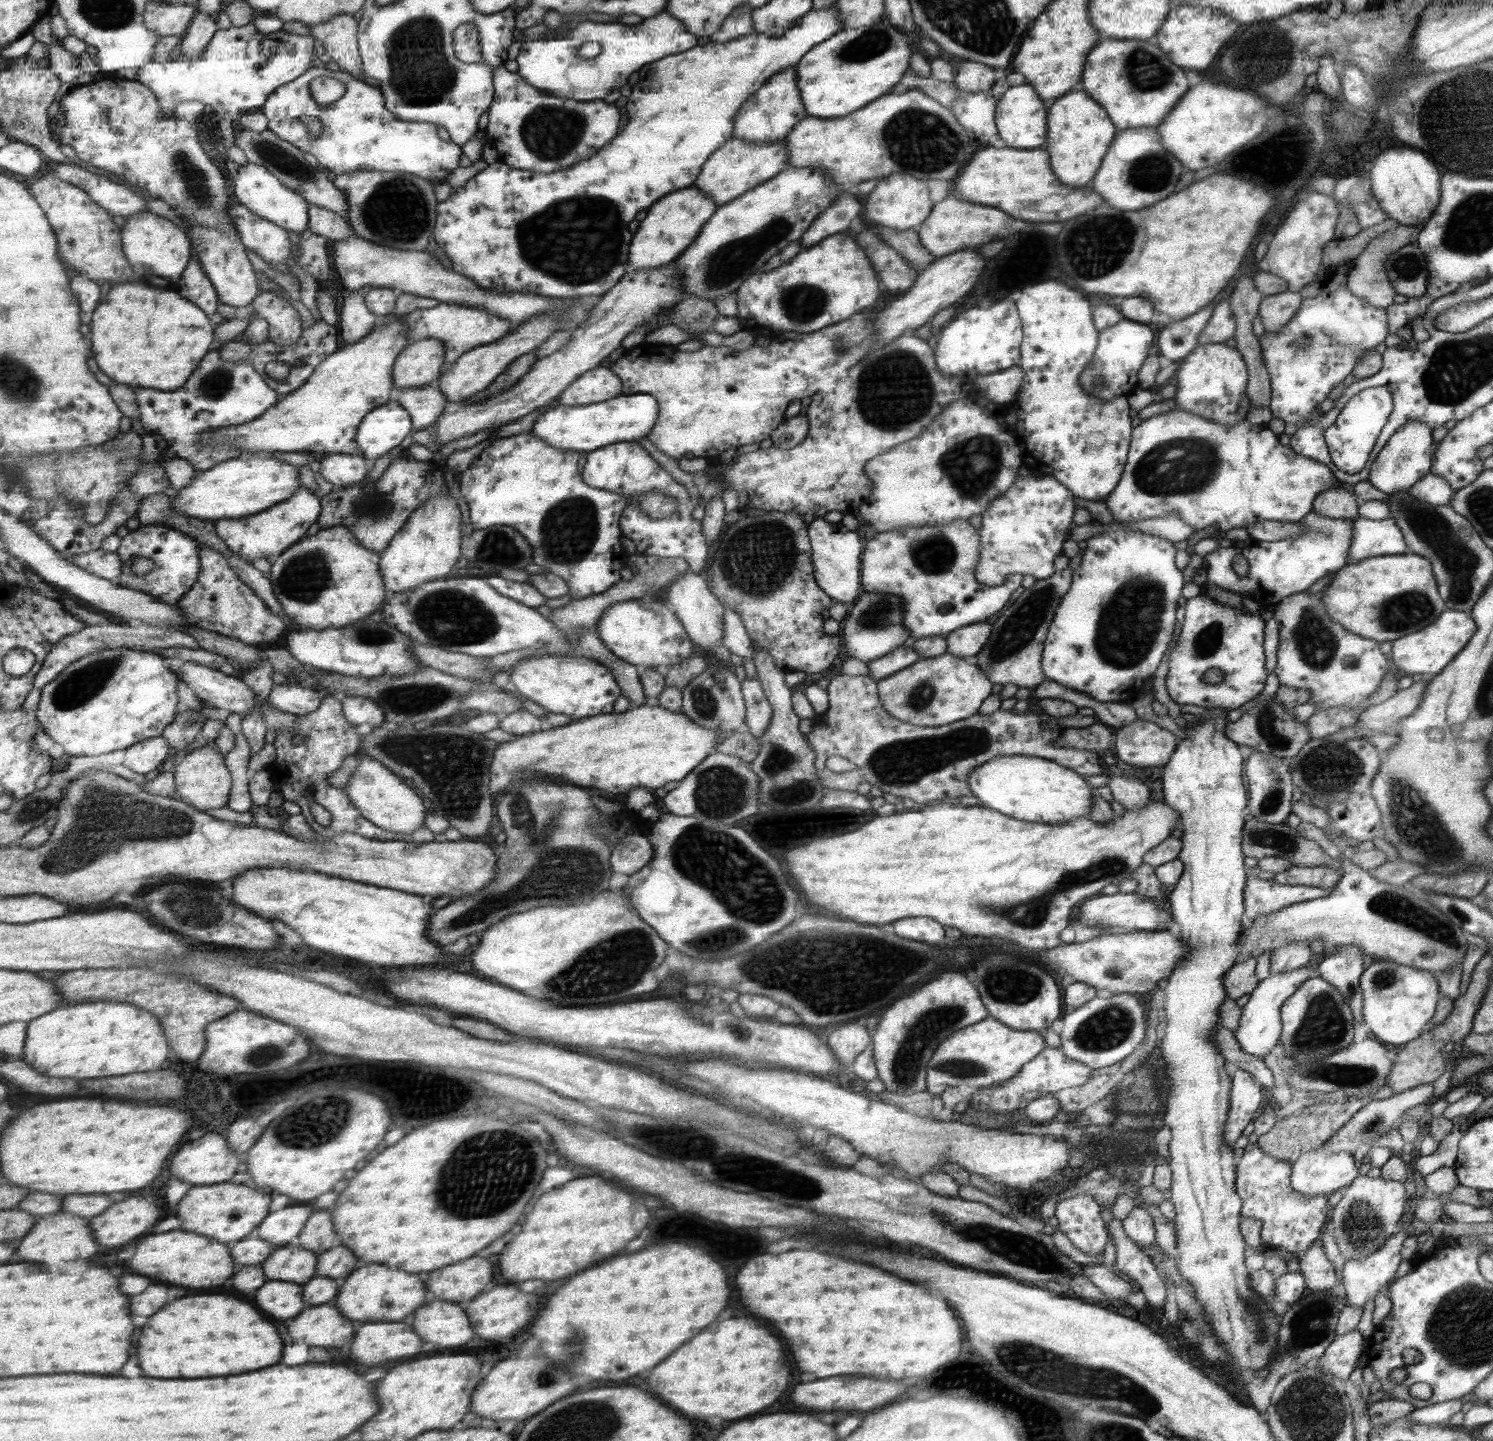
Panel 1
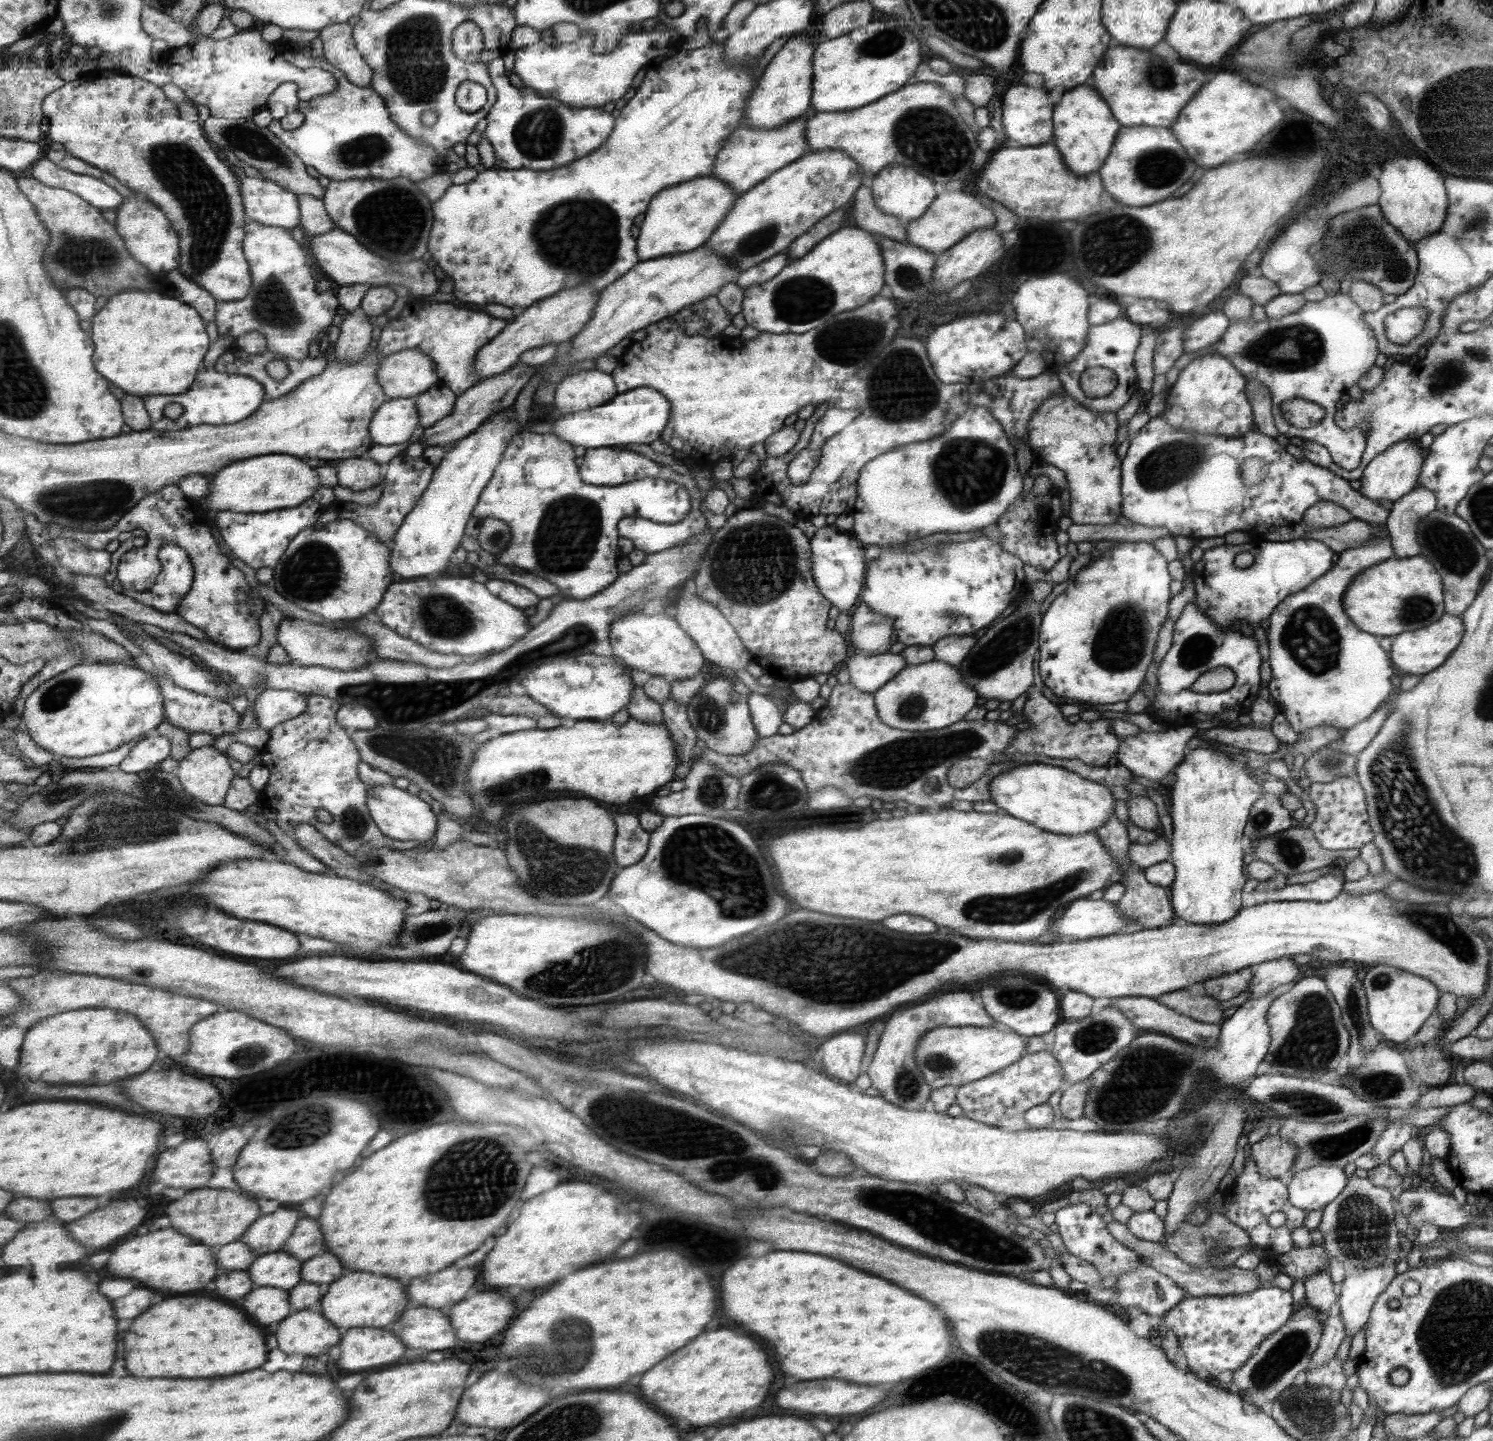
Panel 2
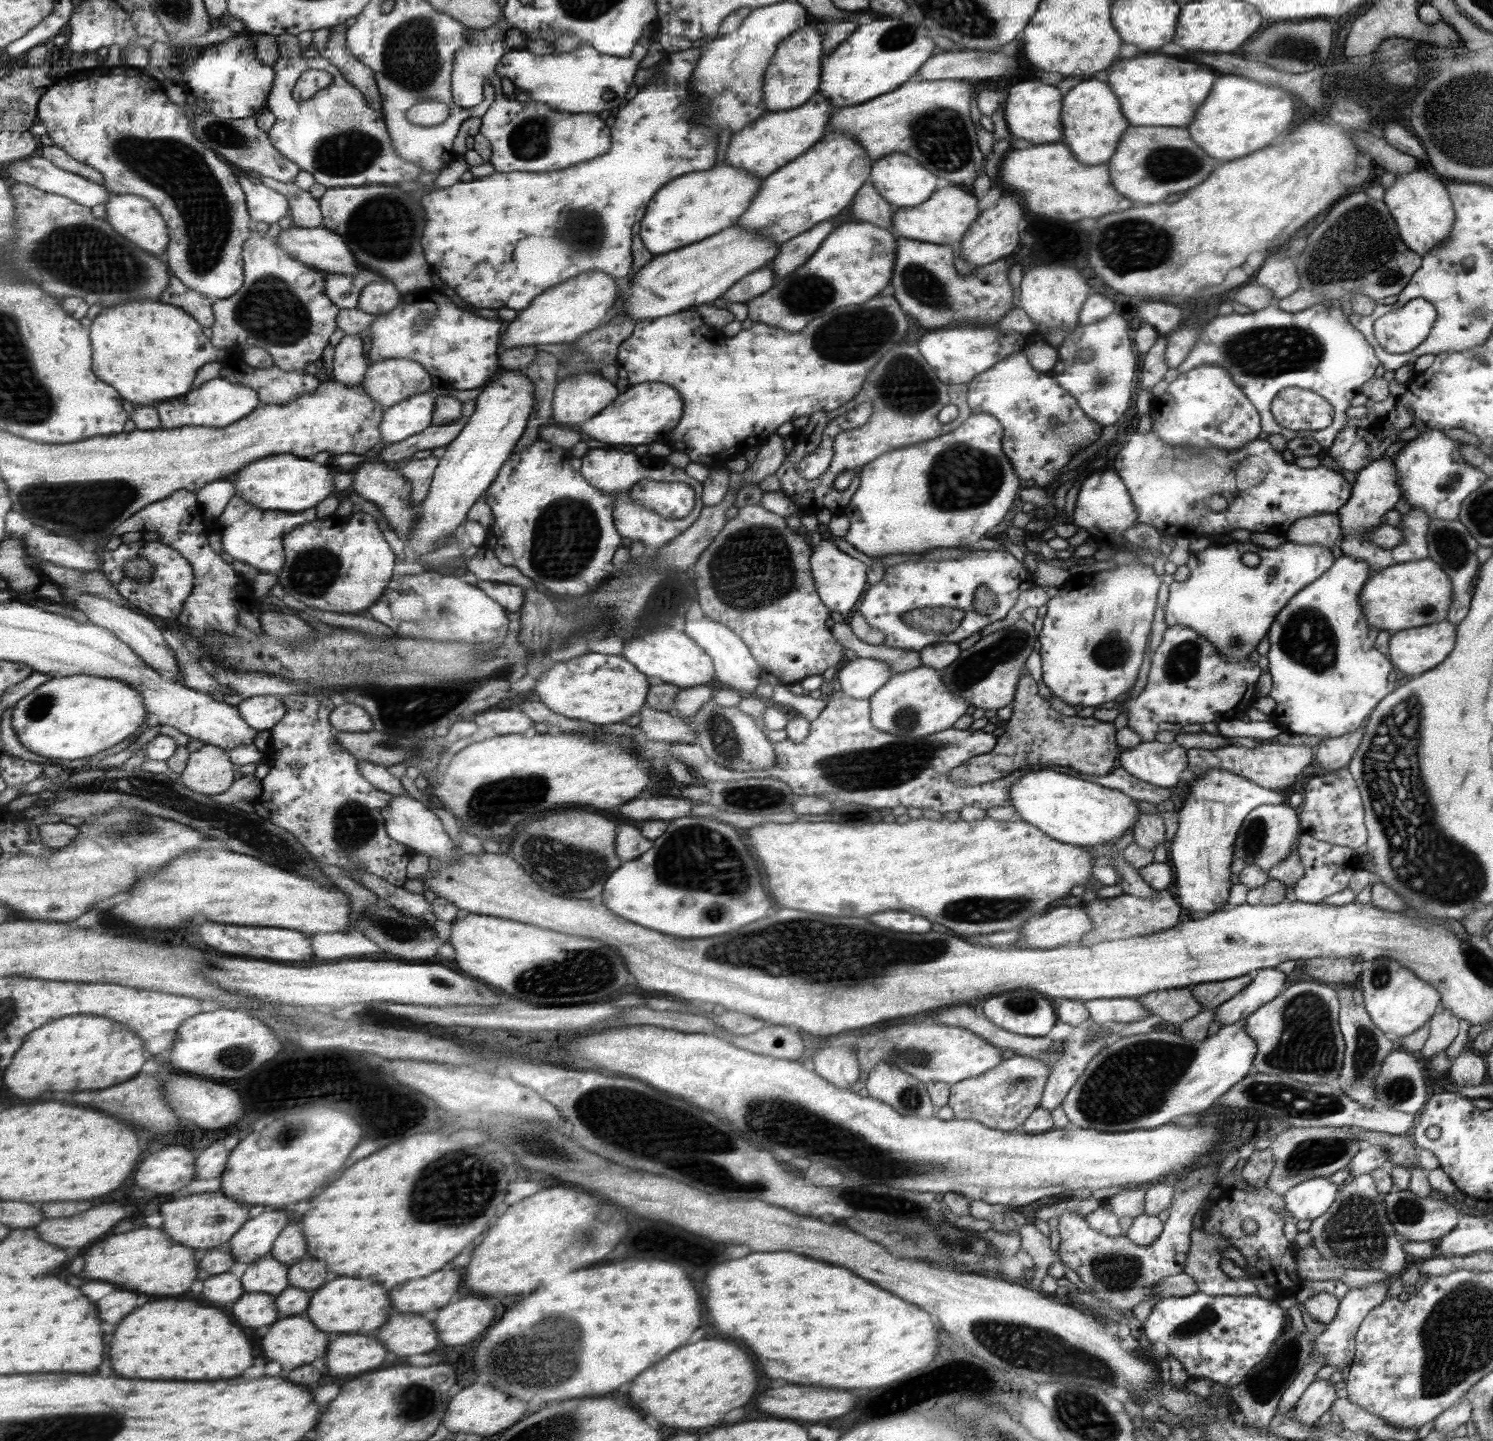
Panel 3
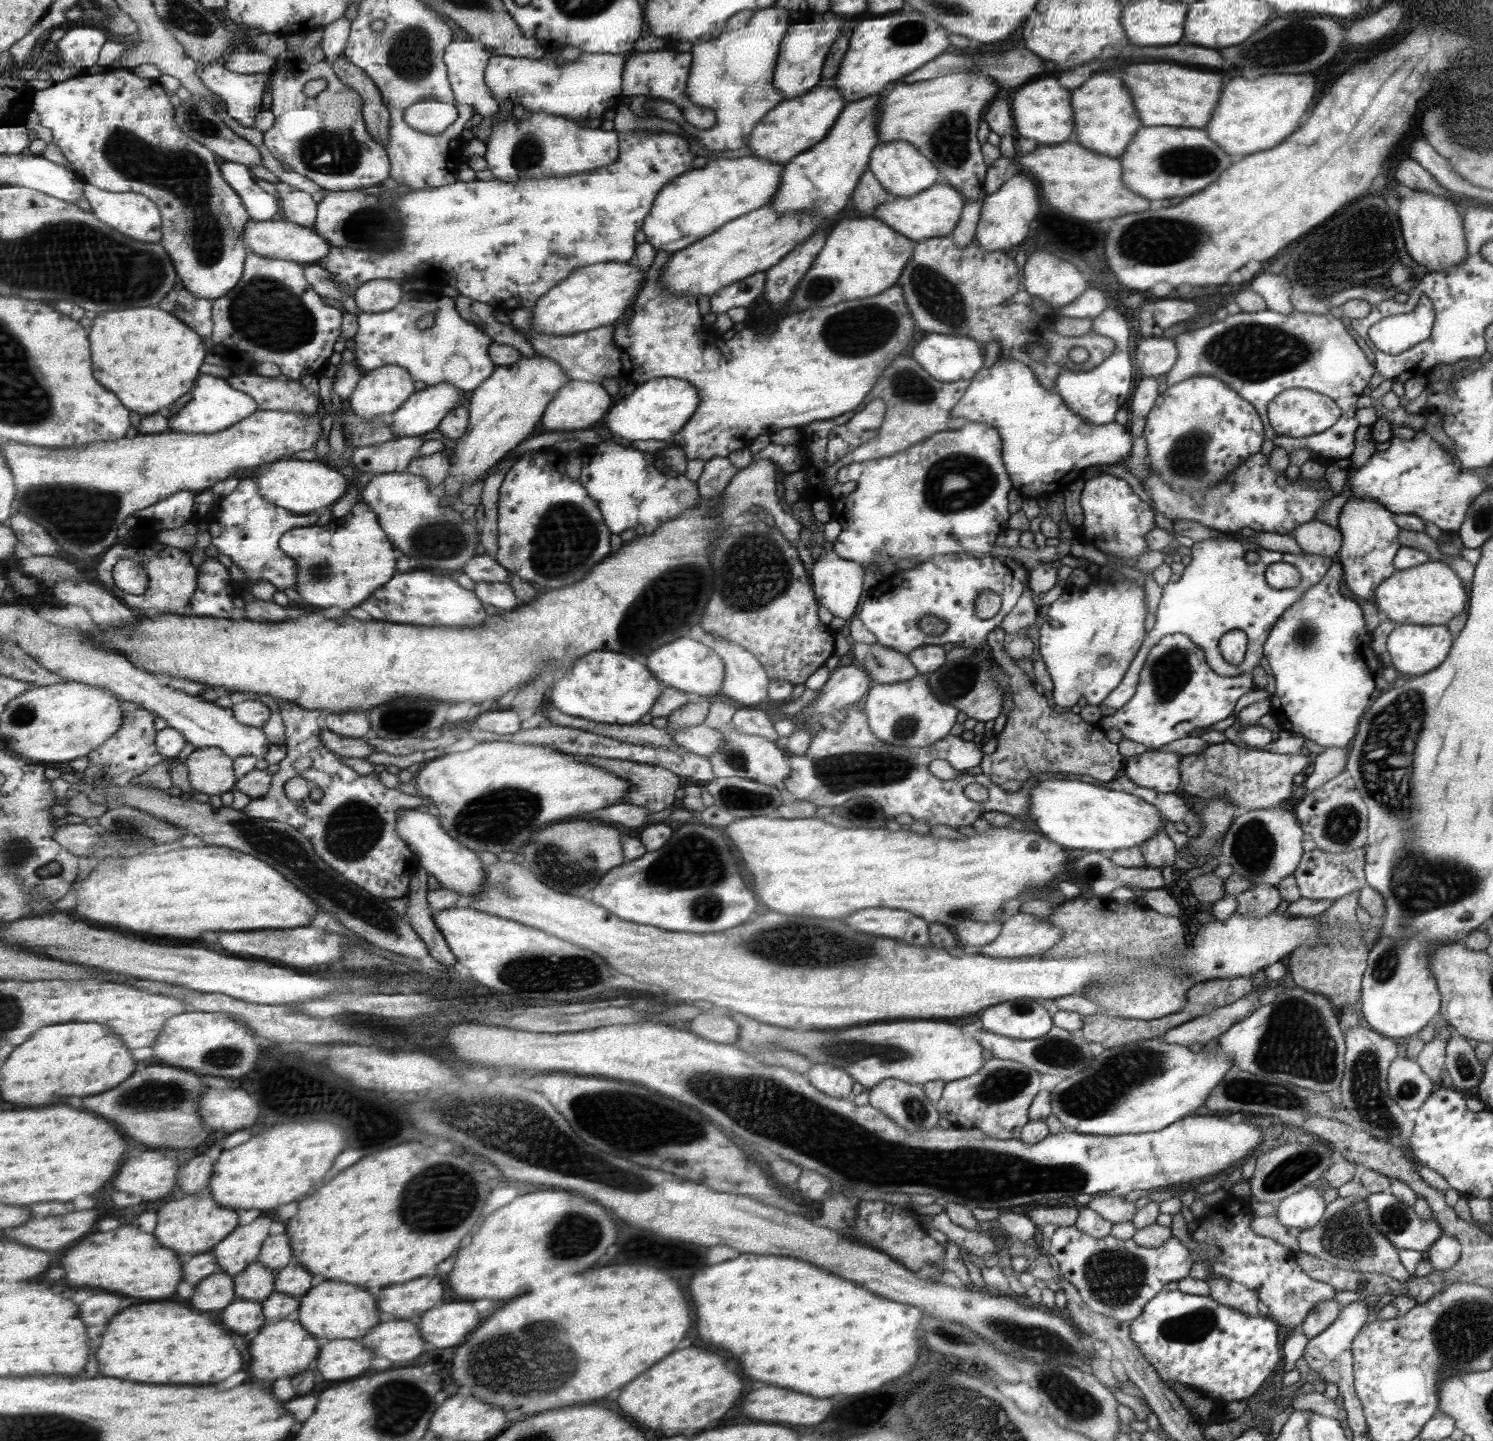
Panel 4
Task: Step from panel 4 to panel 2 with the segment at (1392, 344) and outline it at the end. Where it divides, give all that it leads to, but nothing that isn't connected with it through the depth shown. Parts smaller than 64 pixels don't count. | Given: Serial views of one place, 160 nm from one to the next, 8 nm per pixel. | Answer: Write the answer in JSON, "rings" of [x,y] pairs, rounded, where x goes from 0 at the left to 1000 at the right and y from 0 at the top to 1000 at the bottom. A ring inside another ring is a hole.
{"rings":[[[941,214],[936,215],[928,221],[928,232],[933,239],[940,239],[945,237],[954,227],[956,223],[954,214]]]}

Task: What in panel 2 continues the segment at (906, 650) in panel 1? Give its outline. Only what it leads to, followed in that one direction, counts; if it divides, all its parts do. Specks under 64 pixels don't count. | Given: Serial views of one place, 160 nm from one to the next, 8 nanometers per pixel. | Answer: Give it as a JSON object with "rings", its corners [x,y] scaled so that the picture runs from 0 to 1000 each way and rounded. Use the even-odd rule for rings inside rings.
{"rings":[[[600,453],[587,455],[571,454],[566,459],[569,473],[575,480],[584,482],[597,472],[608,461]]]}

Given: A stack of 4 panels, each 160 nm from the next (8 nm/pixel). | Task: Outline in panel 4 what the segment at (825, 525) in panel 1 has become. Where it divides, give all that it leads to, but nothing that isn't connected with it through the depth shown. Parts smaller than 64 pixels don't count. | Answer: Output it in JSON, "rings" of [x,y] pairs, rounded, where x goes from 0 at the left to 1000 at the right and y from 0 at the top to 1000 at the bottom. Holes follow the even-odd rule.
{"rings":[[[557,381],[545,389],[543,401],[547,414],[559,429],[570,430],[574,423],[578,397],[575,391],[563,387]]]}

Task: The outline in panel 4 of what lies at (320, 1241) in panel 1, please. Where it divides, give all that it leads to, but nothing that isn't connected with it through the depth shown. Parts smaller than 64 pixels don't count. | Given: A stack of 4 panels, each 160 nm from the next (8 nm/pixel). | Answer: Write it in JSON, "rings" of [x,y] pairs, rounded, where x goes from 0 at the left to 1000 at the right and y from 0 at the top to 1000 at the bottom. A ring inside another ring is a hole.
{"rings":[[[186,852],[183,856],[180,857],[175,867],[173,876],[175,876],[180,881],[185,885],[196,874],[196,867],[194,863],[194,859],[191,858],[190,852]]]}

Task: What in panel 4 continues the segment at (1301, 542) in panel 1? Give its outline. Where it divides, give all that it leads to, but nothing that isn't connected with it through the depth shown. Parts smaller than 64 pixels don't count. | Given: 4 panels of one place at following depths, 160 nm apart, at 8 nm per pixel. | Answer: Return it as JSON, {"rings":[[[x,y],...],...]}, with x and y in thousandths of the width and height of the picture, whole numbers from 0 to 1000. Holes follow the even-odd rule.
{"rings":[[[825,372],[800,375],[797,380],[796,384],[798,390],[792,395],[790,402],[788,404],[783,403],[778,408],[778,415],[773,425],[774,429],[773,435],[768,439],[761,455],[756,460],[752,472],[737,487],[737,491],[748,493],[760,482],[763,466],[769,451],[778,442],[784,439],[796,440],[796,443],[799,443],[799,446],[802,446],[802,448],[807,451],[807,457],[810,457],[810,462],[812,462],[815,468],[820,468],[820,469],[830,469],[834,466],[838,468],[845,458],[847,446],[852,434],[863,421],[870,417],[875,409],[881,407],[887,400],[892,392],[891,387],[886,387],[885,385],[872,383],[870,386],[867,386],[851,383],[845,381],[843,378],[827,375]],[[837,382],[843,385],[841,391],[835,391],[833,388]],[[853,390],[860,390],[867,393],[871,398],[870,405],[861,409],[853,409],[847,404],[846,398],[849,393]],[[827,437],[835,440],[833,457],[829,462],[820,459],[816,450],[816,444],[819,440]]]}

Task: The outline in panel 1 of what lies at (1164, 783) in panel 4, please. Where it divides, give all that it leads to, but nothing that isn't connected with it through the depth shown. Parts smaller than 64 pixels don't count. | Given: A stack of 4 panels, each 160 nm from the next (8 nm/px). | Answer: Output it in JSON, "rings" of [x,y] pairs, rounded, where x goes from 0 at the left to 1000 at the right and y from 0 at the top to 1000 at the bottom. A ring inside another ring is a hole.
{"rings":[[[764,498],[758,500],[747,509],[745,524],[756,532],[779,532],[788,521],[788,512],[784,508]]]}

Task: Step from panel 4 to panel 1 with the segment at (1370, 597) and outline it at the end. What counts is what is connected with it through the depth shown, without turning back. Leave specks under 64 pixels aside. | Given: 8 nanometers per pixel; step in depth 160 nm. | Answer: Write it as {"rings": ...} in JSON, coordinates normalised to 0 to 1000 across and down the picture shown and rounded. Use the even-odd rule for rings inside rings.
{"rings":[[[943,293],[940,297],[930,304],[930,308],[925,312],[921,320],[918,320],[918,328],[916,334],[926,341],[926,343],[934,343],[938,340],[943,340],[953,332],[959,325],[961,315],[961,308],[958,305],[958,298],[954,293]]]}

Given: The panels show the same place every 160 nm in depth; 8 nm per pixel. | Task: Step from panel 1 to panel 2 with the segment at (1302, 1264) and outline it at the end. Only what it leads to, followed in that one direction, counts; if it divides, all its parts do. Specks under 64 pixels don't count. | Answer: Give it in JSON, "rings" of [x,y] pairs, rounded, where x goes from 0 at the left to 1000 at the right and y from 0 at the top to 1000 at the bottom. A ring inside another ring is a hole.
{"rings":[[[889,881],[873,888],[873,904],[879,906],[880,909],[889,912],[893,904],[897,902],[895,892],[891,890]]]}

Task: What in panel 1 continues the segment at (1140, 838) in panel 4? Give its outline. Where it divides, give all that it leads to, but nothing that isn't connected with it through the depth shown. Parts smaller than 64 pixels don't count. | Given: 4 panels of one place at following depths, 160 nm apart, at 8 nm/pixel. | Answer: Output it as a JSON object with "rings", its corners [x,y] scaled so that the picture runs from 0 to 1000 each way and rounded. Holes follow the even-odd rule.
{"rings":[[[689,524],[669,525],[660,529],[649,538],[648,546],[658,561],[685,570],[712,572],[729,566],[731,562],[731,545],[724,538],[705,527]]]}

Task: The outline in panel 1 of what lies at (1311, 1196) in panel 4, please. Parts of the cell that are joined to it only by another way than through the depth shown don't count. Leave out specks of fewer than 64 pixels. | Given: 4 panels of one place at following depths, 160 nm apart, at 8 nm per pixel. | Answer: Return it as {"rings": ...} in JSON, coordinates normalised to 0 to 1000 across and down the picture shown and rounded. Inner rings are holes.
{"rings":[[[885,796],[871,800],[865,808],[866,825],[876,830],[889,830],[906,822],[913,812],[903,799],[892,799]]]}

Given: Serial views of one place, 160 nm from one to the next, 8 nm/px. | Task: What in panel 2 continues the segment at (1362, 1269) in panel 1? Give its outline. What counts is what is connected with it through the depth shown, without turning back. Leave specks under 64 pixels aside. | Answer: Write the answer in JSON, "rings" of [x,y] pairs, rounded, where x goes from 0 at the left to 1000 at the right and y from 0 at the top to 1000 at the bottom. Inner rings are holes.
{"rings":[[[934,873],[925,879],[914,881],[902,881],[900,889],[895,892],[897,898],[897,913],[902,927],[913,922],[920,904],[930,893],[934,884]]]}

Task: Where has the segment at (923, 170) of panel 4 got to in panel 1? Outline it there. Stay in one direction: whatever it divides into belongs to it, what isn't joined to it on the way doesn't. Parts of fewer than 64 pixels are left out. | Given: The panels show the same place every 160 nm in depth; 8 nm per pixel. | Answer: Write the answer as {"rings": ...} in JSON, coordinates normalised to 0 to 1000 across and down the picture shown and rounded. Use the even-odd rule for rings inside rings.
{"rings":[[[596,121],[589,124],[586,130],[581,135],[581,139],[579,139],[579,150],[584,155],[587,155],[593,158],[601,160],[614,159],[622,151],[622,146],[624,146],[622,134],[620,126],[612,124],[608,121]]]}

